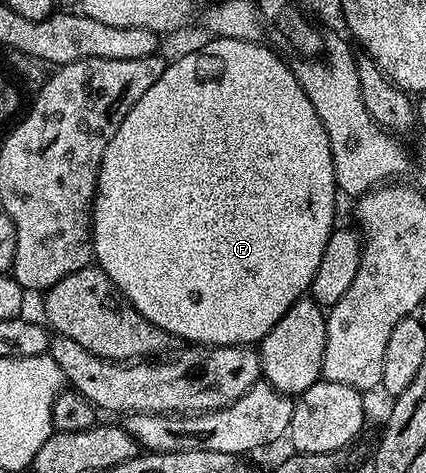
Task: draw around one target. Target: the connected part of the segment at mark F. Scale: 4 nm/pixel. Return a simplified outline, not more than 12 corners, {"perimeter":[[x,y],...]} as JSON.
{"perimeter":[[258,40],[112,134],[94,260],[194,346],[257,345],[336,231],[328,130]]}

